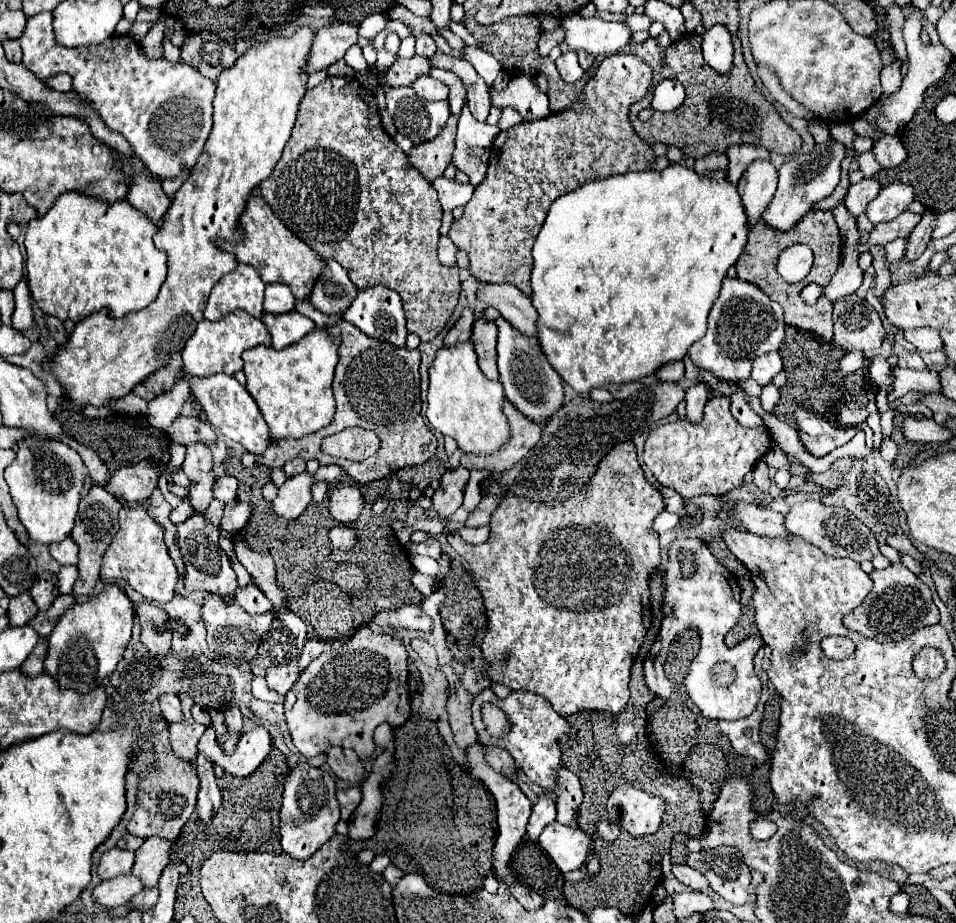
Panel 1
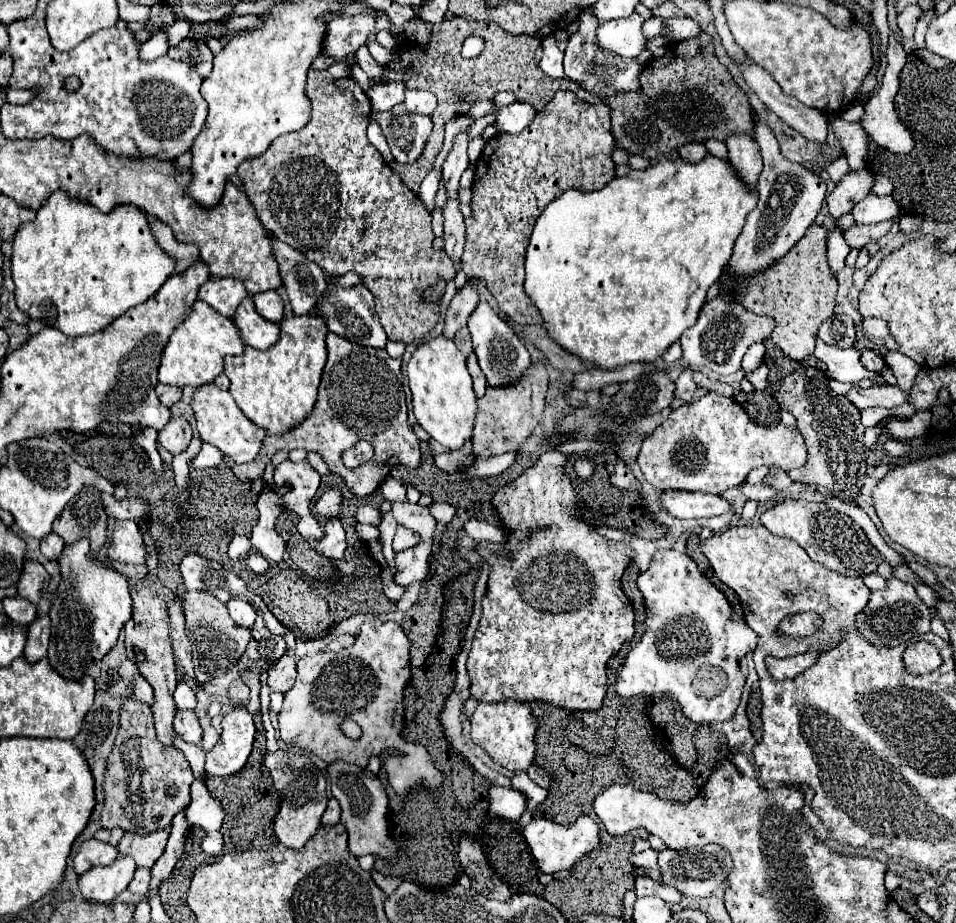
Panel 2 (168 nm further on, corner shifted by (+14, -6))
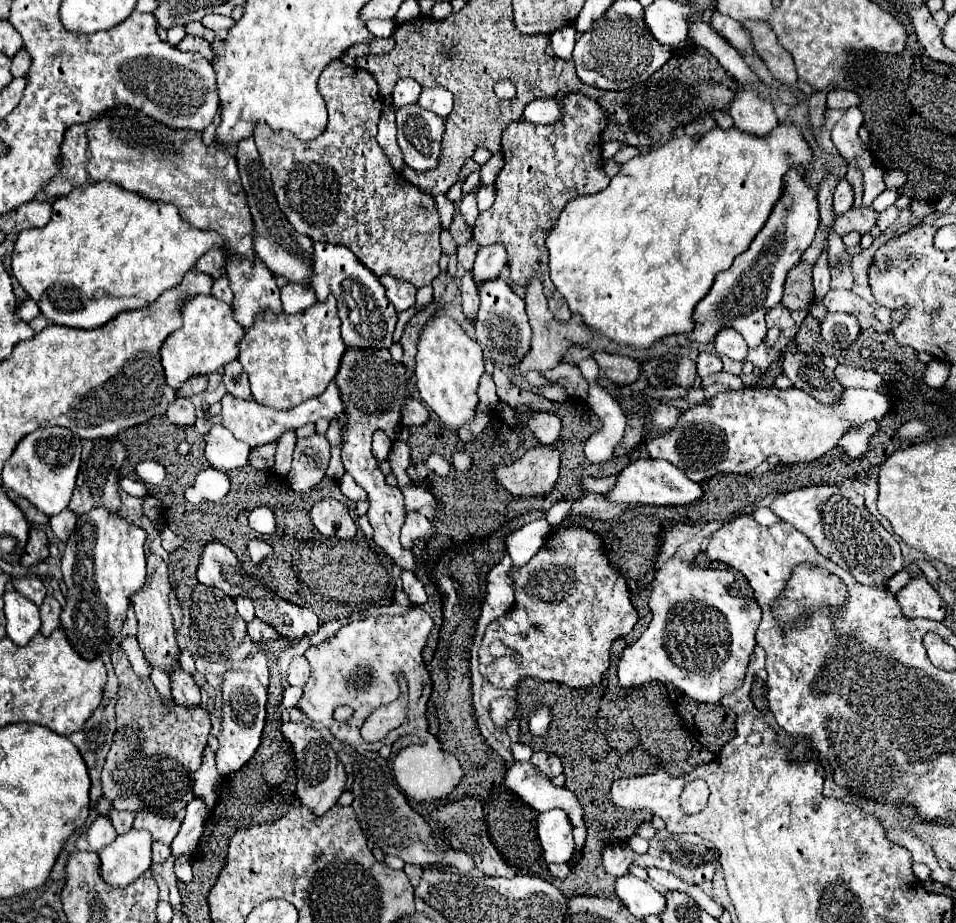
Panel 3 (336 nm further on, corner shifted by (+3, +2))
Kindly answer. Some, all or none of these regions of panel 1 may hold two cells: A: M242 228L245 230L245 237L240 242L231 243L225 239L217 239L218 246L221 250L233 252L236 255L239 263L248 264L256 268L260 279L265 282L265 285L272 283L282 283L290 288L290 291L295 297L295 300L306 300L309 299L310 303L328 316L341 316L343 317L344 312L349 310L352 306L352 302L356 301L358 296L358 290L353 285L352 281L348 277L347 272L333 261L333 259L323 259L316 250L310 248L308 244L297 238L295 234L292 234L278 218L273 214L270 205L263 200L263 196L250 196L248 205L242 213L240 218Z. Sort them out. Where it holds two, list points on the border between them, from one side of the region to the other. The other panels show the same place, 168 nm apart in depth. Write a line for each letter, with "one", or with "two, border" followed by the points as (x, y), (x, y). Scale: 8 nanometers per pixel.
A: two, border (325, 259), (324, 268), (315, 281), (309, 293), (309, 298)

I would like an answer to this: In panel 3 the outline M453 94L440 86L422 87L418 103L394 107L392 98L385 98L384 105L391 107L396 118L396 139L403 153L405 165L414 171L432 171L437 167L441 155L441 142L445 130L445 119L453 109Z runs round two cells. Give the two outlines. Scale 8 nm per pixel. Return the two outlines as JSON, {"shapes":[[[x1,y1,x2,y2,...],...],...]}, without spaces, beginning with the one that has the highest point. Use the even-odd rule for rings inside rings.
{"shapes":[[[440,86,422,87,418,103,421,108,447,119,453,109,454,98,447,88]],[[385,98,384,105,391,107,396,118,396,139,403,153,405,165,414,171,432,171,437,167,441,155,441,142,445,130,445,119,433,112,421,108,419,103,406,104,404,107,394,107,392,98]]]}

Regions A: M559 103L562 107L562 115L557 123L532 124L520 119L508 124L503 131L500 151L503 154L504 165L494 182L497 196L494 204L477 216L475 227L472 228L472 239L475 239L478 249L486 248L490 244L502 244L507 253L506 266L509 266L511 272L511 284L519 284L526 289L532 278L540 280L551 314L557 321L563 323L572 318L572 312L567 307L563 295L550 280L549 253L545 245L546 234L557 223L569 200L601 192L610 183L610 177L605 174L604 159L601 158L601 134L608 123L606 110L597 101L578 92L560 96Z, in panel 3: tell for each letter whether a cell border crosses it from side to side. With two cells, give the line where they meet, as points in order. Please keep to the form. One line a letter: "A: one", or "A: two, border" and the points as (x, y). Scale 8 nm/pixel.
A: one

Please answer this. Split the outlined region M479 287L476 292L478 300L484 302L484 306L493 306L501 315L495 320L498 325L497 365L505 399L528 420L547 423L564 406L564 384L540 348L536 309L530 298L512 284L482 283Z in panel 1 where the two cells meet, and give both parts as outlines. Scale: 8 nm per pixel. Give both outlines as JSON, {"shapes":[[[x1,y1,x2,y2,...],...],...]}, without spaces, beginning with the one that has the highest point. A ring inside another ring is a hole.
{"shapes":[[[482,283,476,292,484,306,494,307,505,321,522,334,537,337,537,313,526,294,507,283]],[[499,317,495,322,498,325,497,365,505,399,508,399,516,407,516,410,526,416,528,420,532,420,534,423,547,423,564,406,564,384,562,384,562,378,550,366,548,359,545,358,537,337,522,334,520,330,505,321,505,318]]]}

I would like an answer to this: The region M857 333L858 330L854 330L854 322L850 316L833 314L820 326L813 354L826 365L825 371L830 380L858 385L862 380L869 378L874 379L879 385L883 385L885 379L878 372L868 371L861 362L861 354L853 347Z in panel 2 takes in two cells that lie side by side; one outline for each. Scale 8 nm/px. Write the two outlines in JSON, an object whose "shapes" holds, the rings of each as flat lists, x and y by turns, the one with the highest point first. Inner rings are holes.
{"shapes":[[[833,314,820,326,817,336,825,344,841,349,853,347,858,330,854,330,854,322,850,316]],[[816,336,813,354,826,365,825,371,830,380,858,385,862,380,869,378,879,385,885,383,880,373,865,368,861,362,861,354,854,347,841,349,829,346]]]}

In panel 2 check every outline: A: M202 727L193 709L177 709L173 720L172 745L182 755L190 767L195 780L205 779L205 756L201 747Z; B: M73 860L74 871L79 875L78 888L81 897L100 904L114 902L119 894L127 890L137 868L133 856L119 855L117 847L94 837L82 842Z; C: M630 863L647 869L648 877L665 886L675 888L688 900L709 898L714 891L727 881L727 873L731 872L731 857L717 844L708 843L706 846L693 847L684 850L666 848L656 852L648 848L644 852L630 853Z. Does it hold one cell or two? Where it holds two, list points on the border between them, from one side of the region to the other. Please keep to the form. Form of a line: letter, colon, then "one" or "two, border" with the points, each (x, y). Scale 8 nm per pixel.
A: two, border (173, 733), (176, 732), (186, 741), (200, 745)
B: two, border (119, 855), (111, 862), (105, 865), (90, 867), (79, 875)
C: two, border (657, 852), (656, 865), (658, 867), (658, 876), (662, 882)

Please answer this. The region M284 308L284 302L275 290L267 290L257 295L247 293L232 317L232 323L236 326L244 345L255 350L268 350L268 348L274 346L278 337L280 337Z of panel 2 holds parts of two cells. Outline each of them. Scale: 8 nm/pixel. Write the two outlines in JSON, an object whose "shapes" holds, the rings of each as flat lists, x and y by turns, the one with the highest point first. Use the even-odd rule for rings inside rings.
{"shapes":[[[267,290,266,292,253,295,254,305,260,316,270,320,270,322,281,324,284,318,284,302,275,290]],[[247,293,232,317,242,342,255,350,268,350,280,337,282,324,270,322,260,316,254,305,253,295]]]}

